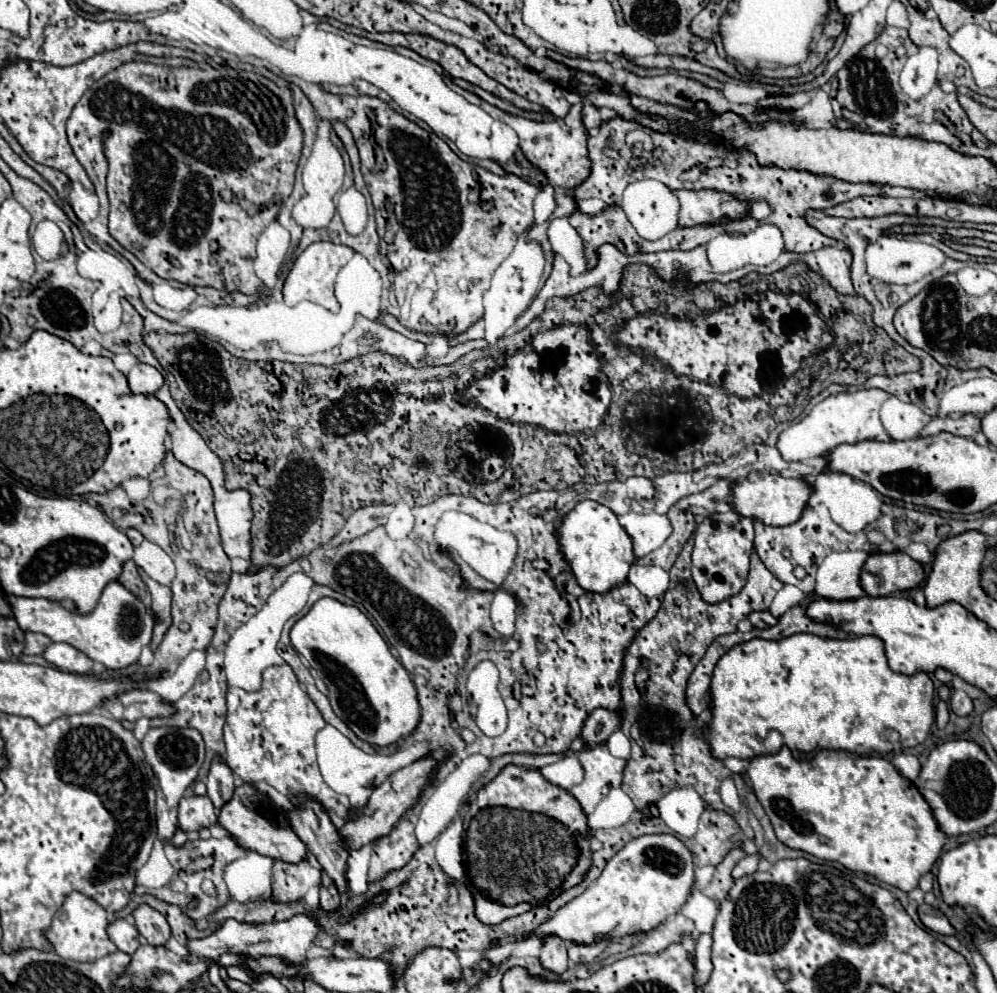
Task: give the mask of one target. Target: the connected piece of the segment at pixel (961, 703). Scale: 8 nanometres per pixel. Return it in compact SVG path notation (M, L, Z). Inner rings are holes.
M953 691L951 695L951 711L959 717L967 717L973 711L973 701L965 691Z

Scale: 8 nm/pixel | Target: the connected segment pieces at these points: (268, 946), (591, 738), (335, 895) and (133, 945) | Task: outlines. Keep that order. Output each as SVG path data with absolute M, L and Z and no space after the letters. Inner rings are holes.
M295 915L287 921L275 921L275 923L265 923L265 925L249 925L249 923L237 923L235 919L227 919L221 929L217 929L211 937L207 939L197 939L197 941L189 941L189 953L191 955L197 955L197 957L207 957L207 959L213 959L213 957L221 957L223 953L243 953L243 955L249 955L249 957L263 957L263 955L275 955L275 957L283 957L291 963L303 963L305 957L308 958L311 949L311 959L317 959L317 957L334 957L334 956L316 956L316 952L320 952L323 949L317 947L313 943L315 935L317 935L319 927L315 925L315 921L307 915Z
M595 709L583 725L583 741L589 747L605 743L613 731L621 729L621 713L609 709Z
M329 885L329 887L319 887L319 893L321 893L321 909L325 913L335 913L339 909L339 891Z
M125 919L113 921L109 925L107 933L109 933L109 939L117 945L117 949L123 951L123 953L127 953L127 955L133 955L139 949L139 945L141 945L141 937L137 933L137 927L133 927Z

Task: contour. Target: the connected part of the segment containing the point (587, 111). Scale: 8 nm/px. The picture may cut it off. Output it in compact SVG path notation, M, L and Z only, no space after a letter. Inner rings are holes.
M583 101L585 107L583 107L583 123L587 129L593 129L593 127L599 127L603 123L599 111L589 103L589 101Z

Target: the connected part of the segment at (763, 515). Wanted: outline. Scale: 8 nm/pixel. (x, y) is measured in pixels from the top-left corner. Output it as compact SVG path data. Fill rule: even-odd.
M753 471L747 479L735 483L731 503L743 517L761 519L765 525L791 525L801 517L809 503L809 485L805 485L803 477L781 477L779 473Z

